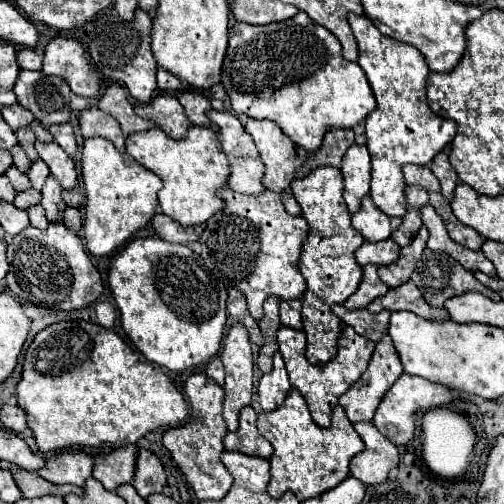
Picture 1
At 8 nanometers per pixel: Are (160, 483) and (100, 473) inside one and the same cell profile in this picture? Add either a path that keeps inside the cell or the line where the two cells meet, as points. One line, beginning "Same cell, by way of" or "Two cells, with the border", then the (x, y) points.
Two cells, with the border (132, 484), (136, 472), (136, 461), (138, 458), (139, 448)

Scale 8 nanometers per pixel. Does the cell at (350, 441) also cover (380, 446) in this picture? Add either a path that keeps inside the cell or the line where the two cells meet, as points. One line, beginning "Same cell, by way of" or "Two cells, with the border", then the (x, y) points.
Two cells, with the border (350, 475), (349, 466), (352, 457), (359, 455), (365, 449), (365, 443), (354, 429), (354, 424)

